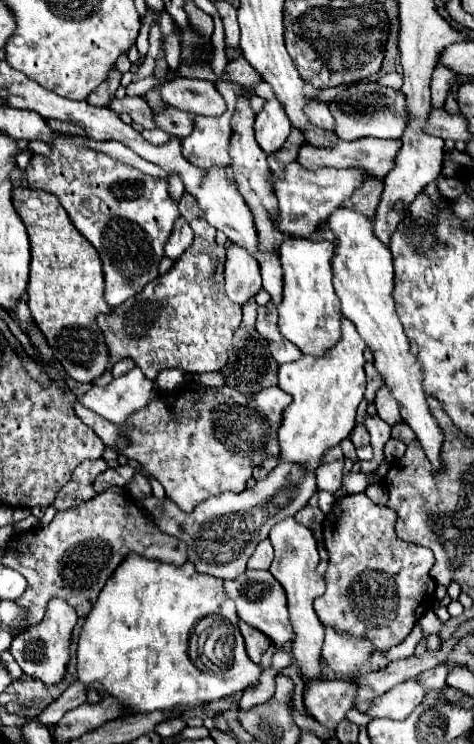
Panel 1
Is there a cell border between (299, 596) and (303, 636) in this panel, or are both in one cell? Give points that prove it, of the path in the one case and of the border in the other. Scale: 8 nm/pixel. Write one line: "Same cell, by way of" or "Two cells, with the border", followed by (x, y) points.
Same cell, by way of (302, 616)

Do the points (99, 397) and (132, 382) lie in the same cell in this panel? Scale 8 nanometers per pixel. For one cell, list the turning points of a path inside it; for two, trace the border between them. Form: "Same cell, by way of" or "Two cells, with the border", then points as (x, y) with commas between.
Same cell, by way of (112, 393)

